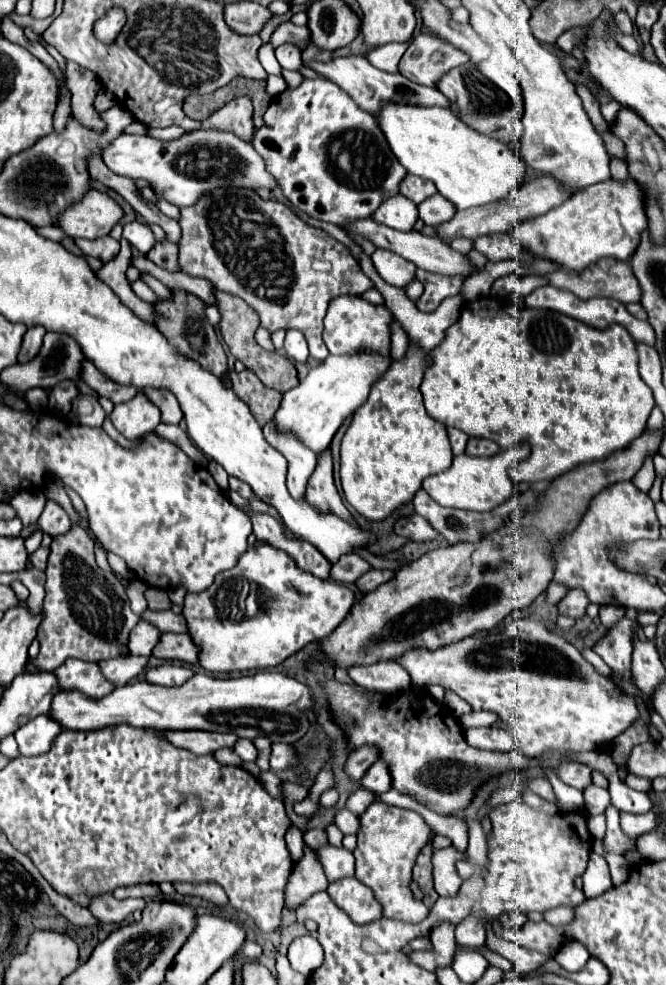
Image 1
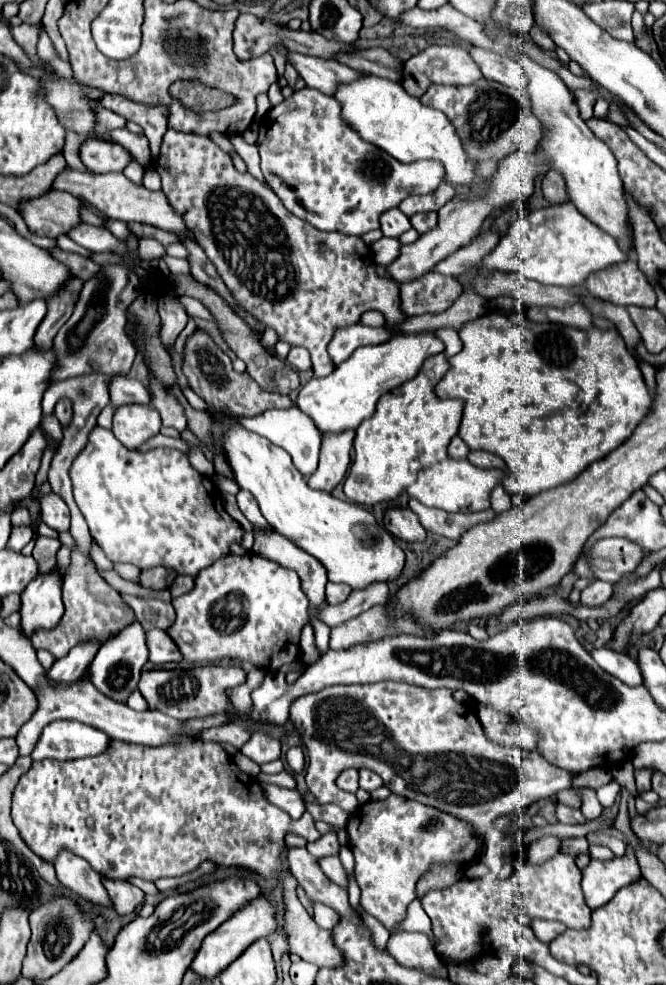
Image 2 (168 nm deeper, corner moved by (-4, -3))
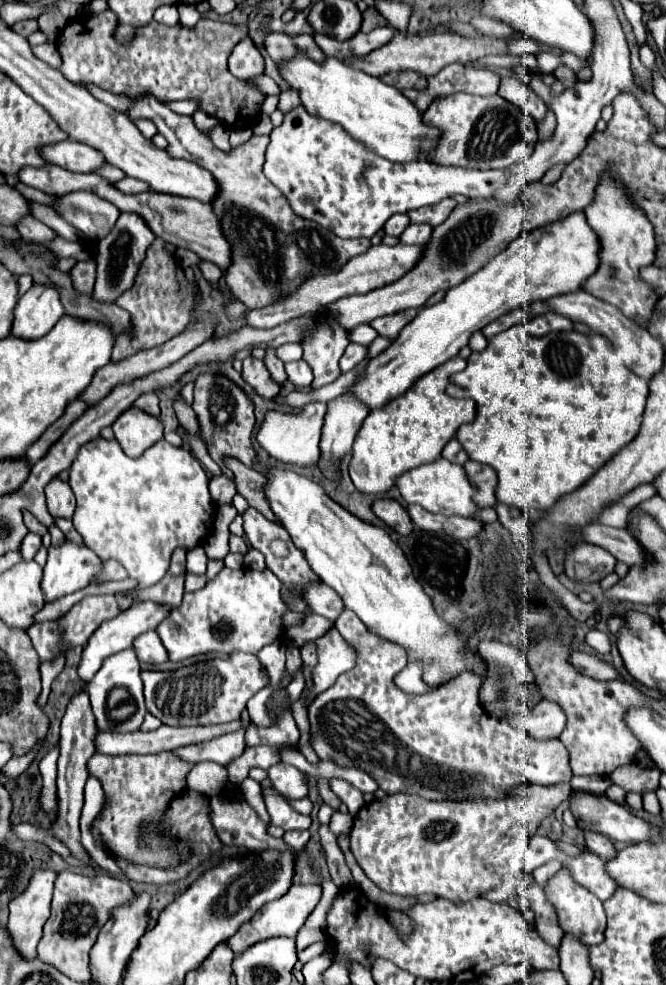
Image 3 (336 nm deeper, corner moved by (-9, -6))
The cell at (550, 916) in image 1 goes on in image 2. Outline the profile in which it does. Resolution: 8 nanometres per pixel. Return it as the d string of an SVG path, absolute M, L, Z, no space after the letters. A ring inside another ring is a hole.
M533 920L531 922L531 928L535 932L535 936L549 944L553 938L557 938L563 930L565 930L565 924L559 924L559 922L551 922L551 920Z

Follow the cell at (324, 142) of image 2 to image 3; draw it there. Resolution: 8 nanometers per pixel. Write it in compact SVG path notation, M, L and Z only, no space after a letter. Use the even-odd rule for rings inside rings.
M300 105L288 111L288 115L284 115L282 125L272 129L270 145L266 149L264 175L276 189L280 189L280 193L288 199L296 215L320 223L322 227L330 229L342 239L356 239L356 237L370 239L384 227L384 223L394 213L406 213L426 205L436 205L442 199L452 197L456 193L468 195L470 199L490 197L506 181L504 171L474 171L462 167L444 167L430 161L412 161L406 163L406 167L400 163L392 163L388 159L382 159L366 151L340 125L328 123L328 119L316 119L314 115L308 115L308 111L304 111L304 107Z

